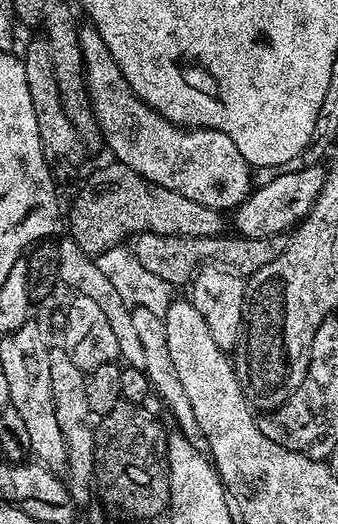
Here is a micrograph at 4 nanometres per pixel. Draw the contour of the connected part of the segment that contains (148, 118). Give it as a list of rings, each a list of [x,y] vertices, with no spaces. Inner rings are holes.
[[[86,23],[78,30],[82,60],[86,63],[86,90],[90,106],[98,120],[105,148],[114,152],[113,160],[126,164],[154,184],[180,192],[187,199],[204,207],[219,211],[234,211],[250,196],[250,171],[252,165],[242,157],[242,152],[215,129],[179,127],[150,109],[130,90],[120,67],[115,63],[108,43],[98,28]],[[166,173],[170,173],[166,177]],[[178,177],[182,181],[178,181]]]

